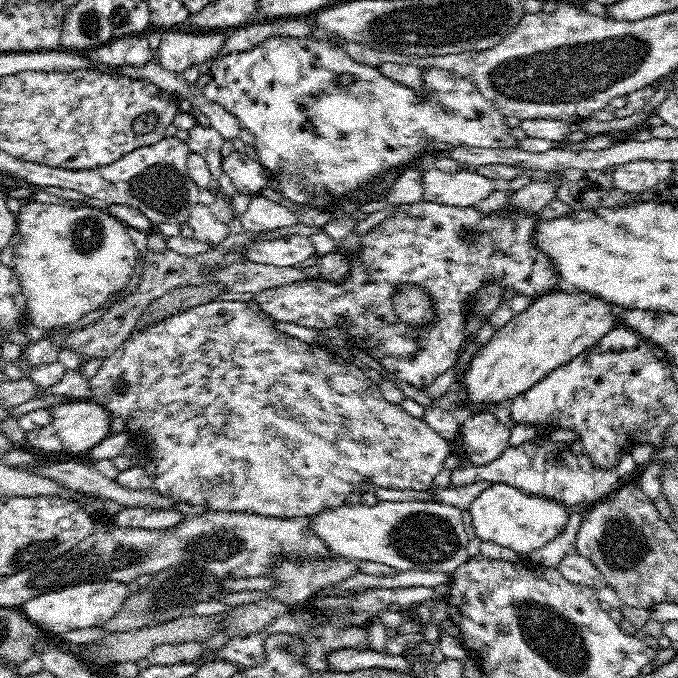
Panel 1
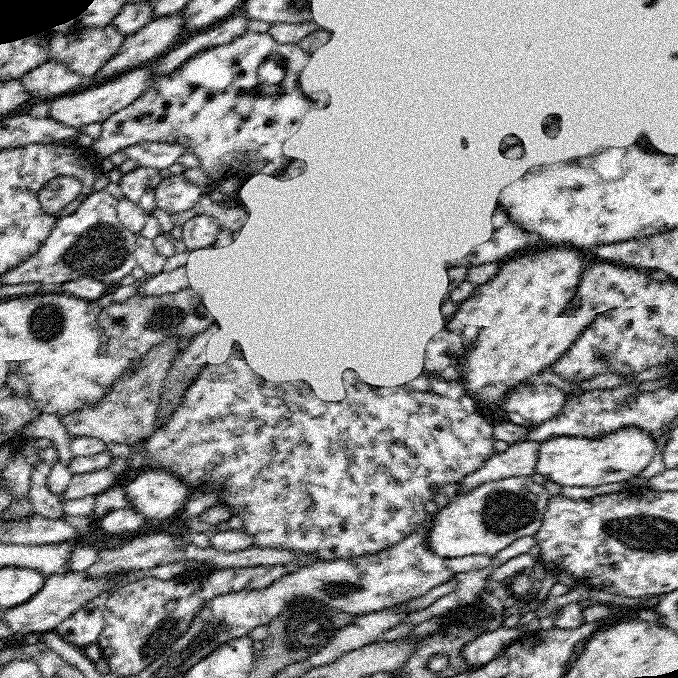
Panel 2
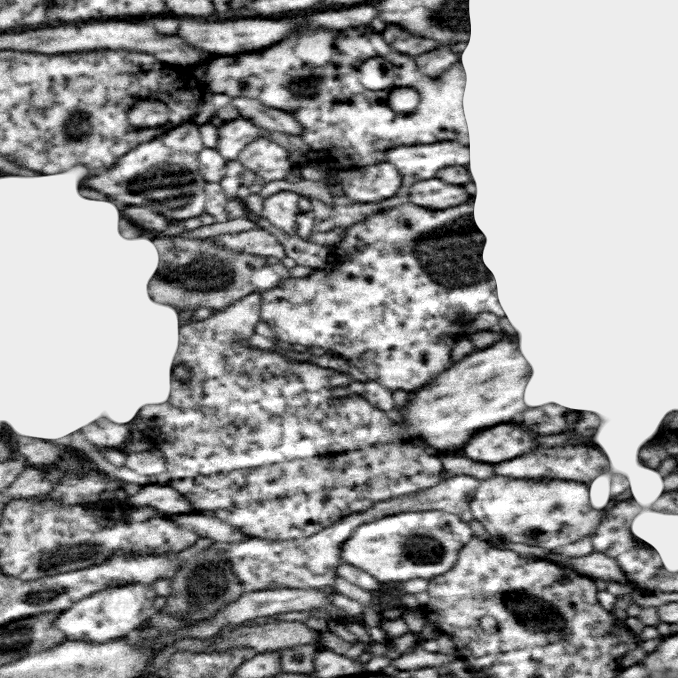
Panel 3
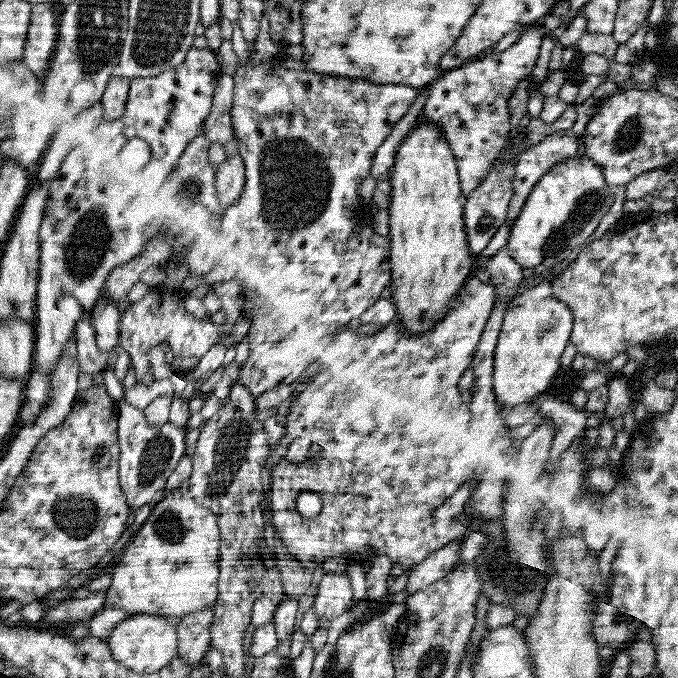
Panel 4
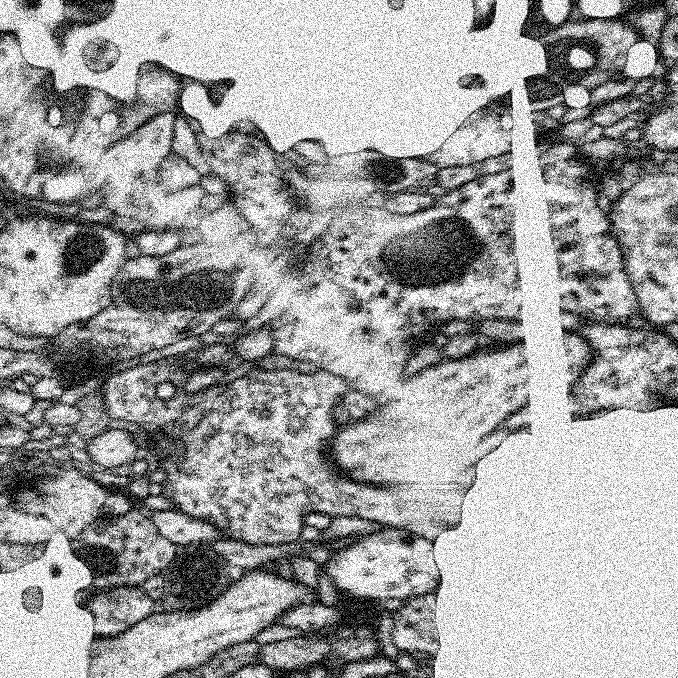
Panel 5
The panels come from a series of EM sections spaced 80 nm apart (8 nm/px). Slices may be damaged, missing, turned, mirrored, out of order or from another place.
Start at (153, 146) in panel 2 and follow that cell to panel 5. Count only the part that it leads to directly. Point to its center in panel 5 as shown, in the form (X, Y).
(393, 173)

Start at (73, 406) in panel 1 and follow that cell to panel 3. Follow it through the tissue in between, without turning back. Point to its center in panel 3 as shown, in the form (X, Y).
(106, 427)

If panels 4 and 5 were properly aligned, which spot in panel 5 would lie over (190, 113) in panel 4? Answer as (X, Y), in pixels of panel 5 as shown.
(463, 147)

